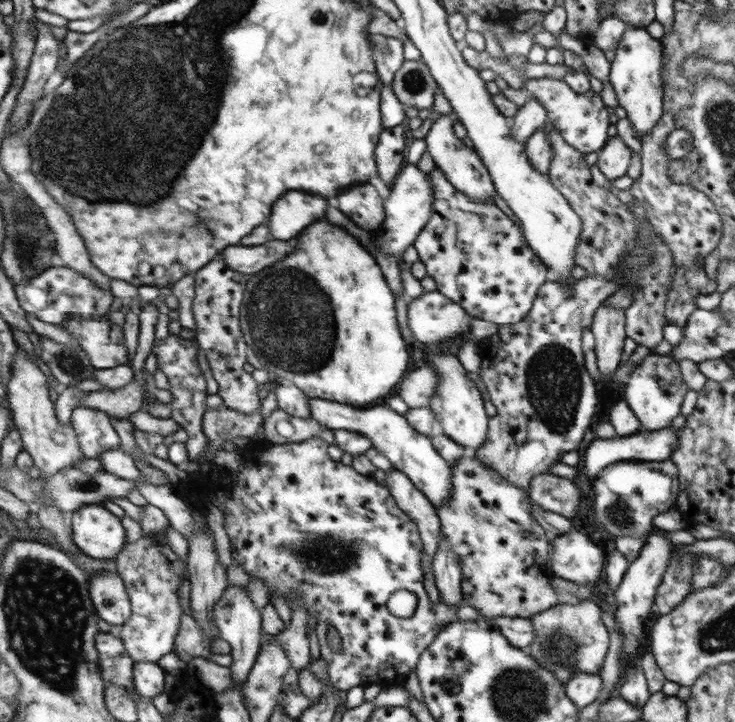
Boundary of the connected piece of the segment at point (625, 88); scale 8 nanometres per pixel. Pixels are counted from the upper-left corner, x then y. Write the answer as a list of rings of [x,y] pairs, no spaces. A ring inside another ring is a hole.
[[[646,28],[627,29],[618,42],[611,63],[609,82],[614,88],[618,104],[626,110],[627,118],[638,139],[649,134],[662,120],[662,106],[664,106],[662,100],[666,97],[662,96],[662,82],[660,82],[662,45],[646,32]]]

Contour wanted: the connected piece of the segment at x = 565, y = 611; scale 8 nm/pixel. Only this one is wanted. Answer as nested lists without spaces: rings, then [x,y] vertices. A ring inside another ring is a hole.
[[[596,600],[564,603],[544,610],[530,618],[535,630],[535,641],[526,648],[540,665],[553,671],[561,683],[578,672],[600,672],[608,650],[608,628],[602,621],[602,611]]]

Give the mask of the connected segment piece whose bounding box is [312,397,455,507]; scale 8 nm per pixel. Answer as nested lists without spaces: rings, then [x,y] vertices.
[[[312,397],[312,417],[328,429],[348,430],[370,438],[371,447],[384,454],[393,468],[403,471],[431,499],[435,507],[444,505],[444,501],[448,501],[451,496],[451,489],[455,488],[455,472],[452,471],[452,465],[434,450],[430,437],[416,433],[404,415],[397,414],[386,404],[357,408],[333,400]]]

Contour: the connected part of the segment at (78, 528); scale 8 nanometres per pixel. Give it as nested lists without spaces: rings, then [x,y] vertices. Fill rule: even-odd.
[[[104,504],[86,505],[72,514],[74,541],[80,550],[95,560],[117,561],[120,554],[127,548],[128,533],[123,518],[110,512]]]

